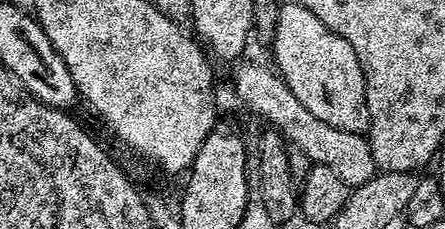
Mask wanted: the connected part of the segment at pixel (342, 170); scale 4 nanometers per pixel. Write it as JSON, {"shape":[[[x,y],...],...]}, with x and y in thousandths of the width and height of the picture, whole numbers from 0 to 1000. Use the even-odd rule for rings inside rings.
{"shape":[[[546,271],[528,293],[533,306],[521,323],[521,376],[533,419],[569,480],[569,502],[589,520],[609,563],[629,572],[654,633],[679,646],[679,664],[688,664],[708,721],[742,734],[742,751],[753,751],[787,821],[822,803],[822,786],[849,755],[831,629],[816,581],[778,576],[733,541],[733,524],[715,524],[715,507],[694,489],[665,432],[661,402],[652,402],[636,341],[609,284],[602,293],[582,288],[575,271]]]}

